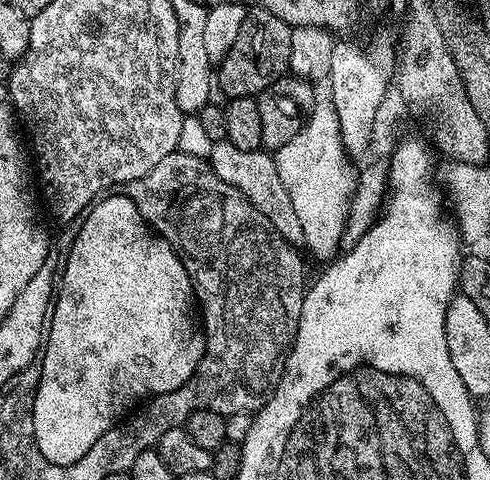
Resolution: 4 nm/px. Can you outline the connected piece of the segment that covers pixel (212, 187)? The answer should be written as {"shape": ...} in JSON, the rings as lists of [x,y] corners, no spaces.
{"shape":[[[175,150],[170,153],[170,157],[162,157],[162,161],[158,161],[158,165],[154,165],[154,169],[150,169],[150,173],[146,173],[146,177],[138,177],[134,181],[123,184],[122,191],[123,194],[132,198],[134,205],[138,205],[138,209],[149,227],[153,228],[157,235],[162,236],[178,253],[178,257],[192,282],[192,293],[199,310],[202,312],[204,329],[204,356],[198,369],[194,369],[190,381],[186,381],[181,387],[170,393],[162,393],[147,400],[148,415],[144,415],[144,443],[149,443],[151,448],[155,448],[162,433],[166,433],[166,429],[185,426],[187,418],[195,410],[213,410],[214,413],[225,417],[243,411],[251,413],[260,411],[268,404],[268,399],[274,394],[276,386],[280,383],[284,372],[284,362],[288,360],[288,353],[292,349],[296,321],[302,317],[302,301],[304,300],[306,282],[304,283],[304,259],[296,252],[299,250],[293,244],[286,242],[274,229],[274,225],[270,221],[266,221],[266,217],[262,217],[262,213],[258,213],[258,209],[254,209],[254,205],[250,205],[250,201],[246,201],[246,197],[242,197],[242,193],[238,193],[238,189],[234,189],[234,185],[226,185],[226,181],[222,181],[222,177],[213,173],[211,166],[205,160],[190,157],[181,151]]]}

